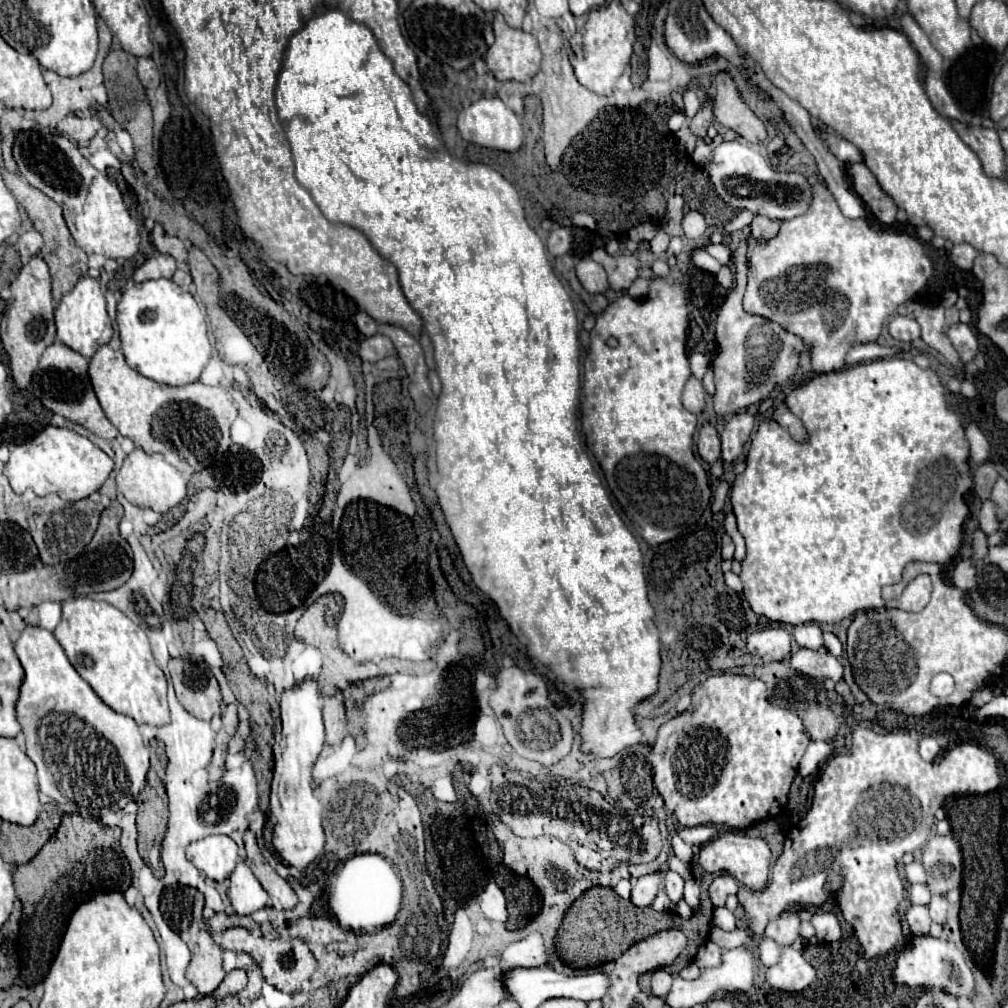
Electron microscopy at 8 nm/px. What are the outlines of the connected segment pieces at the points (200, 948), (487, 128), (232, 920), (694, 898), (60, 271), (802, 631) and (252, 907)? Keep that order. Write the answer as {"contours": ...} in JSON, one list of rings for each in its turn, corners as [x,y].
{"contours":[[[[188,887],[188,889],[184,889],[184,897],[182,899],[178,897],[178,907],[176,907],[178,913],[172,913],[172,915],[178,915],[178,917],[172,917],[170,921],[174,925],[178,925],[182,941],[192,951],[192,961],[190,961],[190,965],[186,969],[186,979],[202,995],[210,995],[222,983],[222,979],[226,977],[226,973],[222,969],[222,949],[212,941],[210,933],[206,931],[206,925],[204,925],[204,919],[202,919],[202,907],[204,907],[204,895],[198,889]]],[[[500,97],[478,99],[470,107],[460,111],[458,131],[468,143],[488,147],[488,149],[498,149],[498,151],[518,151],[524,141],[524,131],[522,131],[520,119],[514,115],[514,111]]],[[[216,913],[216,915],[208,921],[208,929],[210,929],[212,933],[222,933],[222,931],[234,927],[234,925],[236,925],[236,915],[234,915],[234,917],[228,917],[226,913]]],[[[688,881],[686,887],[684,887],[684,901],[694,907],[698,905],[698,897],[700,897],[700,889],[698,889],[698,883],[696,881]]],[[[4,171],[4,183],[6,187],[12,191],[12,195],[16,197],[16,201],[26,209],[34,229],[44,237],[44,245],[40,255],[42,259],[48,263],[50,267],[50,275],[52,275],[52,295],[54,295],[54,301],[58,303],[60,297],[64,293],[68,293],[68,289],[72,289],[72,285],[76,285],[76,281],[86,275],[86,253],[82,249],[76,247],[66,223],[64,223],[64,217],[62,217],[62,209],[60,205],[56,205],[56,201],[52,201],[48,195],[44,195],[40,189],[28,185],[20,175],[16,173],[10,173],[10,171]]],[[[816,623],[796,625],[794,639],[804,649],[820,649],[822,647],[822,629]]],[[[240,861],[230,875],[228,899],[238,915],[252,915],[268,905],[268,893],[262,889],[246,861]]]]}

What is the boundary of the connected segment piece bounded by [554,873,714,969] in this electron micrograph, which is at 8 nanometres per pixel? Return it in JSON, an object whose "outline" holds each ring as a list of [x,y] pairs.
{"outline":[[[700,875],[698,877],[700,887],[702,887],[702,897],[700,897],[700,911],[692,915],[688,921],[678,917],[676,913],[658,913],[650,907],[634,907],[630,901],[618,897],[610,887],[592,887],[586,893],[582,893],[572,907],[566,911],[564,921],[556,933],[556,953],[564,961],[564,965],[574,967],[574,969],[590,969],[590,967],[600,967],[608,961],[616,961],[626,949],[630,949],[634,943],[638,943],[644,937],[652,937],[654,933],[662,929],[680,929],[688,937],[688,947],[680,955],[680,967],[688,965],[694,961],[694,955],[698,953],[698,945],[704,945],[708,941],[708,929],[712,921],[712,903],[708,897],[708,883],[710,875]]]}

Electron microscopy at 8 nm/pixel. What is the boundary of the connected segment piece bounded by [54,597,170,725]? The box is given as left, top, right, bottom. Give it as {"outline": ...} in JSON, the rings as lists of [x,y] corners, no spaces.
{"outline":[[[68,599],[62,603],[62,621],[54,629],[54,637],[78,675],[114,711],[130,715],[136,723],[166,725],[170,721],[166,677],[154,663],[146,633],[120,609],[104,601]]]}

